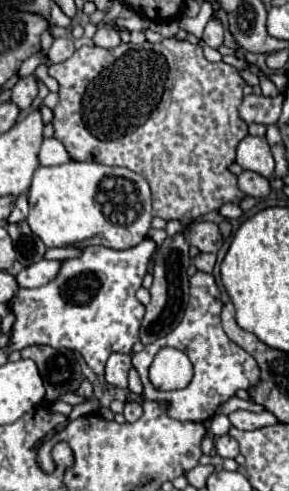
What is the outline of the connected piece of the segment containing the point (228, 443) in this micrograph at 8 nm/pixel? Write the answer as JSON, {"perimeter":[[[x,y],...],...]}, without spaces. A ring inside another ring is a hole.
{"perimeter":[[[228,434],[222,436],[222,438],[218,438],[216,450],[218,450],[218,456],[220,456],[220,458],[236,458],[238,452],[240,452],[240,450],[238,450],[238,442],[236,442],[234,438],[230,438]]]}

